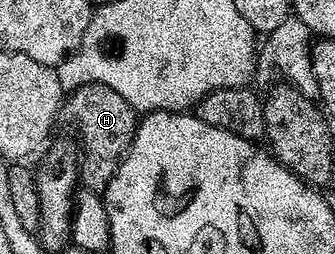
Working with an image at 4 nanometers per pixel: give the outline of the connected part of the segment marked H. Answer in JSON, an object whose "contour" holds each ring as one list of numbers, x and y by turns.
{"contour":[[87,83,65,98,62,115,74,126,80,127,80,139,84,142,84,151,82,147,78,159,79,186,85,191,104,192,136,136,138,113,129,105,126,97,122,97,122,93,114,93,110,85]]}

